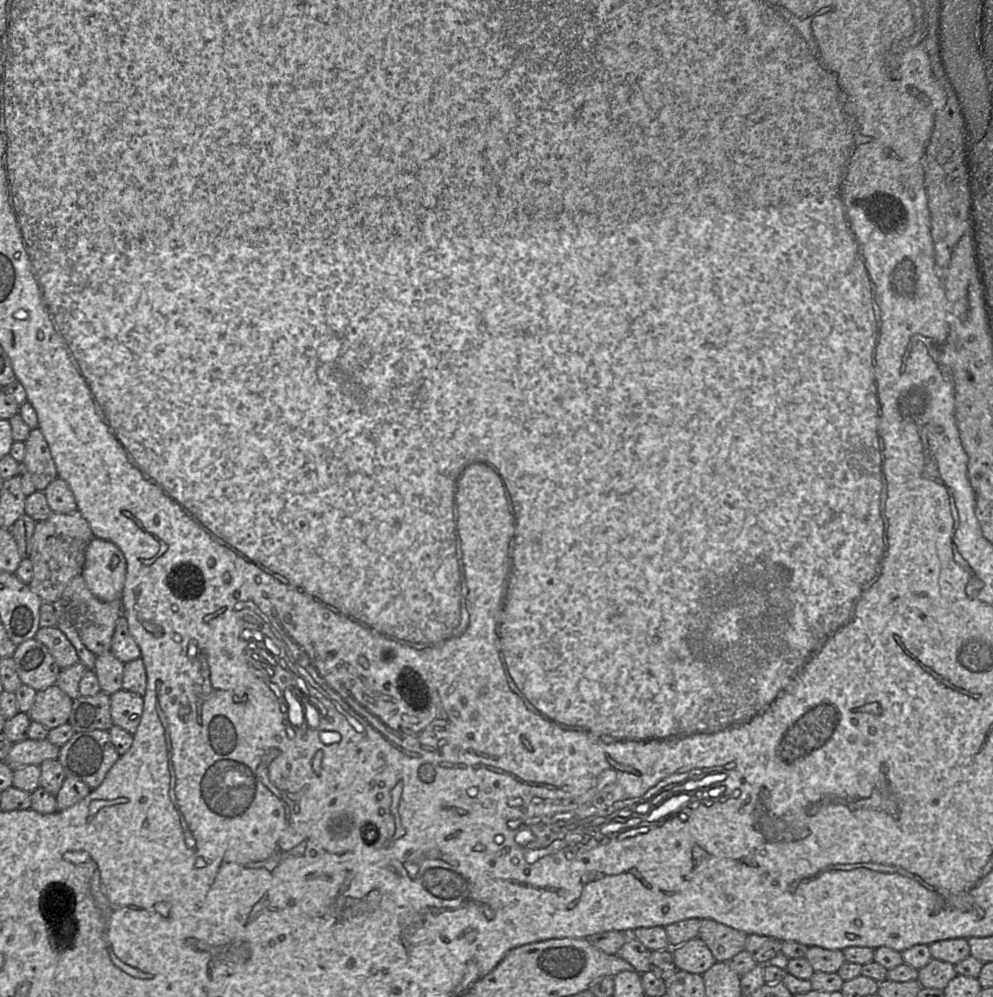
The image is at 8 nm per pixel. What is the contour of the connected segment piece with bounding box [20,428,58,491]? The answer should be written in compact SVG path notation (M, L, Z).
M39 428L31 429L24 442L25 455L20 463L27 467L36 491L44 491L58 477L48 443Z

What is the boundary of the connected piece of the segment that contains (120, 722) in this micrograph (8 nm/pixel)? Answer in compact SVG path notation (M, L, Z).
M120 689L110 695L110 714L113 725L132 736L141 721L144 701L137 693Z

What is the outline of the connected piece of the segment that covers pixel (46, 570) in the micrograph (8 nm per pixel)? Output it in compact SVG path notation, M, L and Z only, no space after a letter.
M78 510L68 514L52 513L46 520L35 523L28 558L33 566L29 587L43 602L57 602L68 583L81 575L86 548L93 538L89 523Z

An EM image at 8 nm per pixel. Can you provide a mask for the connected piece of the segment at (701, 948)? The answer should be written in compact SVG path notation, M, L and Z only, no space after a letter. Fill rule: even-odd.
M699 937L671 948L671 951L676 967L690 973L702 975L716 962L709 947Z

